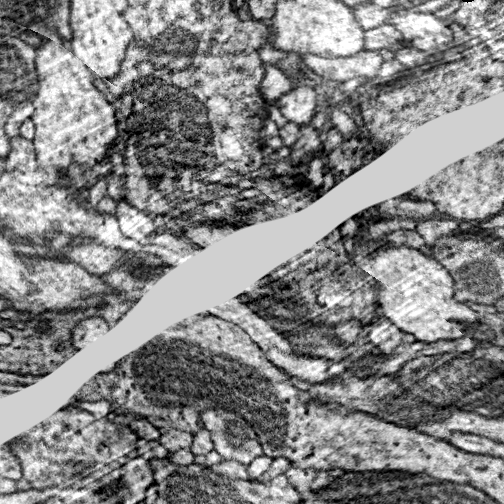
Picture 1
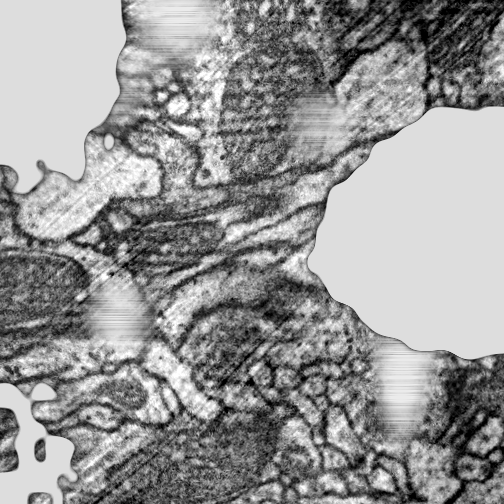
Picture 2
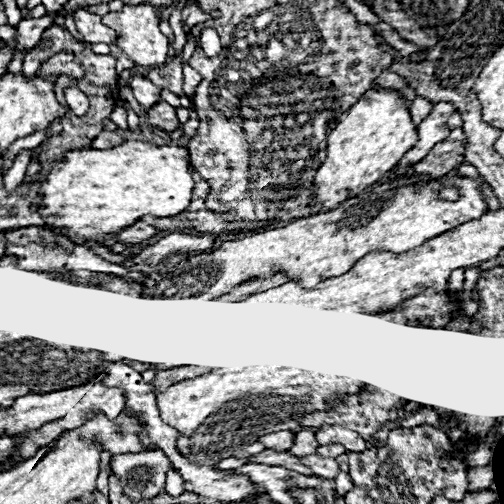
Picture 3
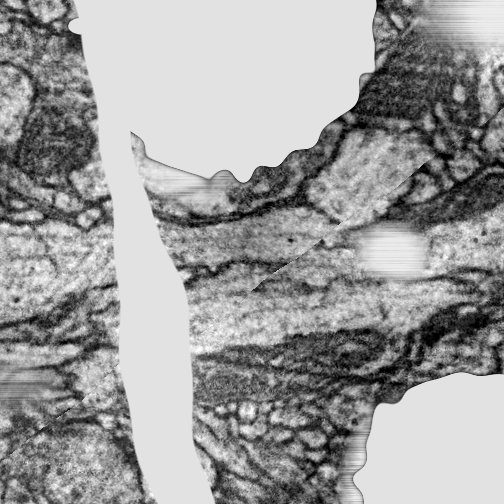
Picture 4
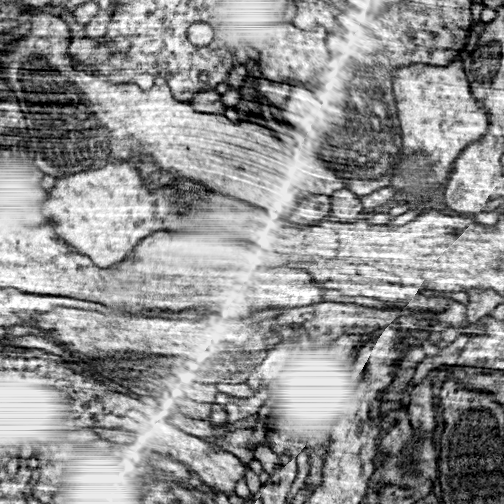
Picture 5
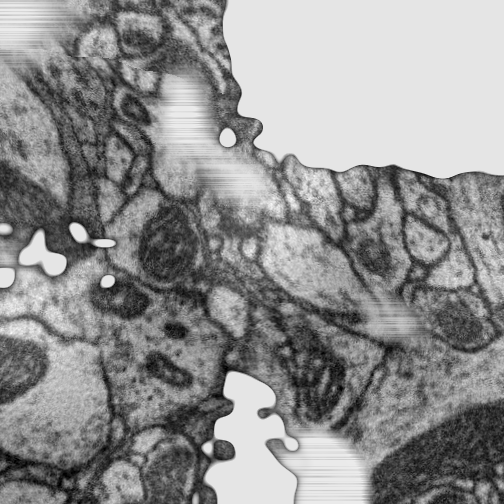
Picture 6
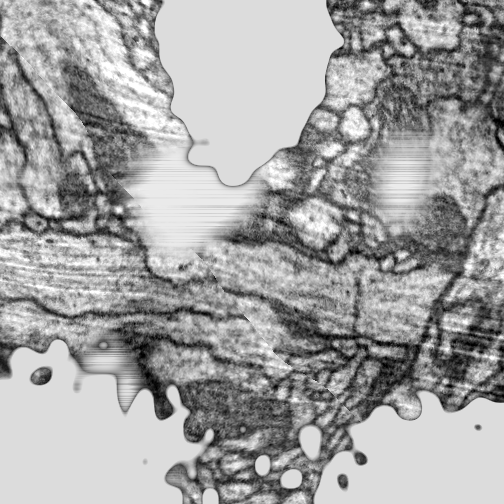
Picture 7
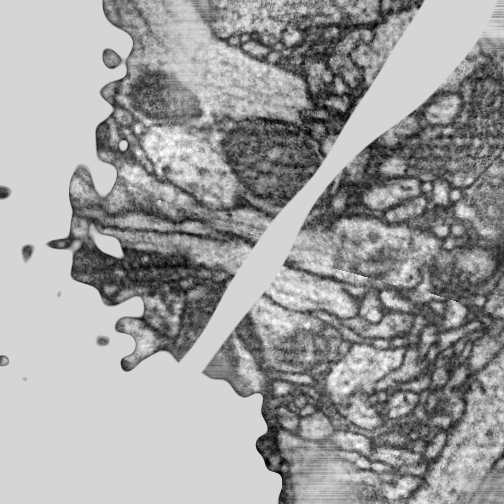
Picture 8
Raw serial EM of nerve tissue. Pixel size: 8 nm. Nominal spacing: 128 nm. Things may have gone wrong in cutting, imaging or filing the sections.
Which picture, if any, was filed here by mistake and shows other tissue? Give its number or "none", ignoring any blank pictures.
6

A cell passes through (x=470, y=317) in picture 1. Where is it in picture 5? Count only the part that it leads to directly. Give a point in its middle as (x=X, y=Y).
(x=79, y=124)

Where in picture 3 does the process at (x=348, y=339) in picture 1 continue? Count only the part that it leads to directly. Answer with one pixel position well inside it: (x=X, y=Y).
(x=137, y=235)

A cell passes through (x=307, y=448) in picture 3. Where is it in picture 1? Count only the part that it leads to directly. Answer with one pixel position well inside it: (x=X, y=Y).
(x=173, y=439)

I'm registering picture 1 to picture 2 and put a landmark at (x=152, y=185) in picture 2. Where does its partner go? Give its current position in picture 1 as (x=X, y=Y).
(x=332, y=281)

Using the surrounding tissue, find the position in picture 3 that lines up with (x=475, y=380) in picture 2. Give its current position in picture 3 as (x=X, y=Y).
(x=484, y=461)

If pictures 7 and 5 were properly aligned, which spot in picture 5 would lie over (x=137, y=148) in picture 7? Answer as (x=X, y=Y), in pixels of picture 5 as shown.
(x=97, y=148)

